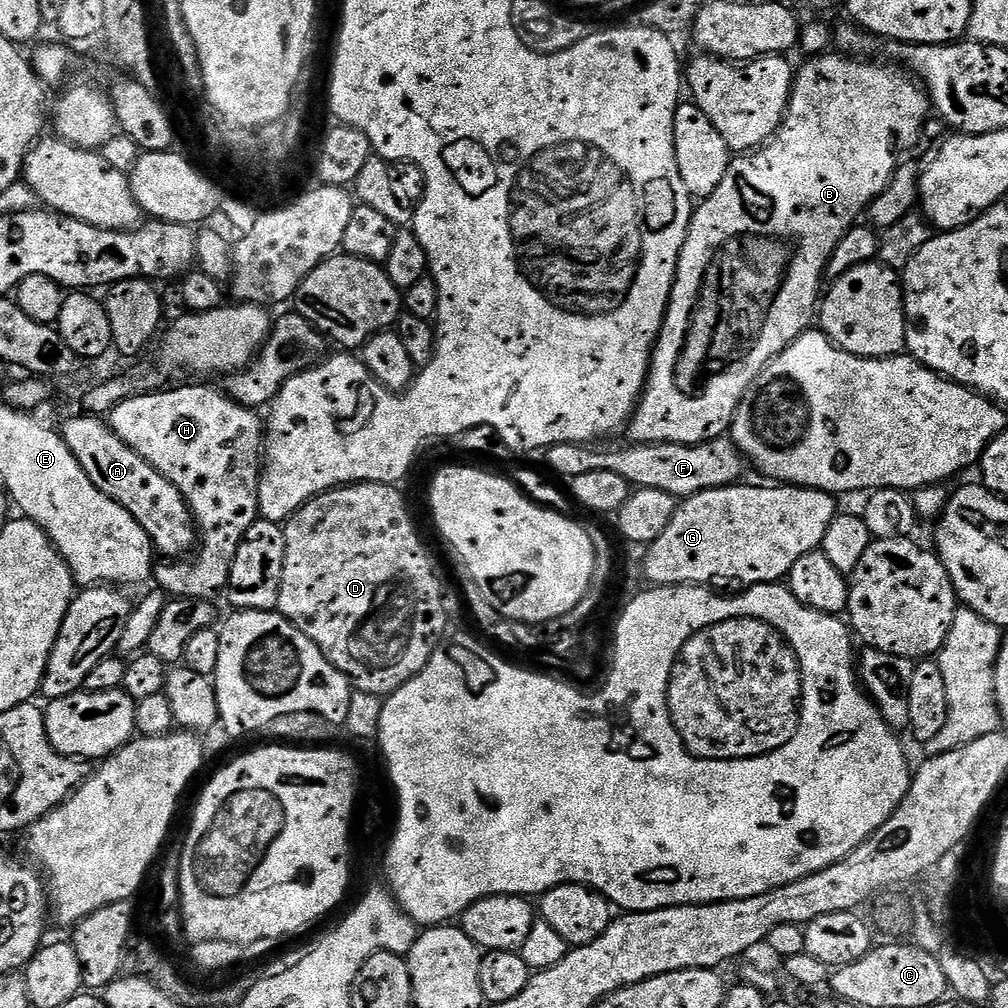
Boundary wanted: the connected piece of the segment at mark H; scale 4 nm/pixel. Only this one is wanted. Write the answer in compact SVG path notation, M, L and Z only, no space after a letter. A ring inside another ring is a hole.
M196 382L200 384L184 384L181 388L168 388L157 390L154 392L146 392L143 396L135 396L134 398L126 398L122 402L118 402L118 406L114 406L114 410L107 413L106 419L108 425L114 430L114 434L118 434L118 438L122 438L122 442L126 442L126 446L130 446L130 450L137 452L142 458L146 458L146 462L150 462L150 466L154 466L154 470L158 470L167 480L174 482L174 486L178 486L178 490L183 494L184 501L187 502L188 508L192 511L192 516L196 520L198 529L198 551L191 558L181 559L179 562L160 562L154 568L154 580L159 587L168 593L169 597L179 598L181 600L211 600L217 599L216 595L223 593L228 586L230 578L230 570L234 566L234 554L238 554L238 546L242 542L242 538L246 534L246 530L250 530L250 526L260 516L260 507L258 506L258 490L260 489L260 474L262 471L262 457L266 447L266 424L262 419L261 413L254 408L247 408L233 400L227 391L211 388L211 383Z

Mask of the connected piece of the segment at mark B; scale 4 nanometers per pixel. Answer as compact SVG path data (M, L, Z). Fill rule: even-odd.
M825 54L812 59L809 59L808 64L799 65L798 71L795 73L792 82L792 96L788 100L788 109L784 115L784 121L780 123L780 128L775 134L768 140L767 144L760 145L759 148L747 153L740 154L735 157L729 163L728 169L726 170L726 178L722 178L722 182L718 182L718 190L714 190L714 194L703 197L699 201L698 207L692 213L692 224L688 227L688 237L686 242L682 246L680 251L680 257L678 258L678 266L676 267L676 277L674 278L674 286L672 287L672 293L670 294L670 302L668 303L668 313L664 316L664 324L660 327L660 335L656 337L656 347L652 350L652 365L648 367L648 383L644 389L643 394L640 396L640 402L636 406L636 411L633 412L631 420L626 425L626 433L633 445L638 444L702 444L705 440L718 440L721 439L731 429L732 420L736 416L738 406L742 402L742 398L747 392L752 389L753 384L760 379L760 375L764 373L764 368L768 363L774 359L778 354L782 354L782 350L786 350L799 338L801 334L809 331L811 322L813 323L814 317L818 312L818 301L822 296L822 288L820 292L820 279L826 276L826 269L830 258L834 254L834 250L840 245L840 239L845 236L851 228L857 223L856 220L859 216L863 217L867 213L868 205L872 203L872 200L876 196L882 194L882 190L886 190L886 186L892 181L892 175L896 172L898 167L898 159L896 155L899 154L900 148L908 148L916 139L920 136L920 127L924 124L924 119L927 118L928 112L930 116L930 101L928 93L921 81L917 79L915 75L907 67L896 65L892 62L883 62L884 64L876 63L870 58L853 58L847 54Z

